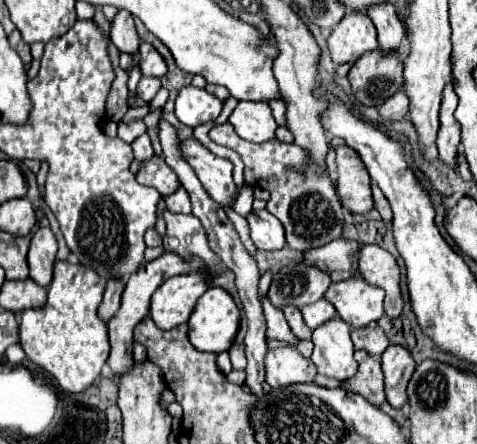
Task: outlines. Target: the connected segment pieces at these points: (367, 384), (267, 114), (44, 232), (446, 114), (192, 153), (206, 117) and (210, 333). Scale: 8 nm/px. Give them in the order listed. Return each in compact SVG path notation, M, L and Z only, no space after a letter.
M356 350L356 360L360 364L358 372L352 378L344 380L340 386L362 394L374 406L382 406L386 402L386 394L384 394L384 374L380 362L374 360L370 354L366 354L366 350Z
M238 102L230 116L230 124L238 136L250 142L268 142L276 138L276 120L272 110L264 102Z
M38 228L32 234L30 250L28 250L28 268L30 268L30 278L38 286L46 288L52 282L56 250L58 250L58 242L50 228Z
M450 82L442 90L442 104L440 104L440 130L436 138L436 146L440 152L442 162L456 168L456 156L460 148L460 126L454 118L454 106L458 104L458 96Z
M194 138L182 142L180 146L182 146L184 158L194 168L196 176L200 178L210 198L220 206L232 208L238 194L238 188L234 186L234 180L232 180L232 168L234 168L232 162L212 154Z
M186 86L176 98L176 116L186 126L200 126L204 122L216 120L222 112L222 100L204 88Z
M210 286L202 298L198 300L196 308L194 308L194 314L190 316L190 342L194 348L198 348L200 352L214 352L214 354L220 354L220 352L226 352L230 350L230 346L234 344L234 338L238 334L238 328L240 328L240 310L238 306L234 304L232 296L224 290L224 288L218 288L218 286Z

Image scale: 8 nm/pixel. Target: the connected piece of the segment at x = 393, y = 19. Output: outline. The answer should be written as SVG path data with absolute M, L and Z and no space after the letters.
M382 2L382 6L370 6L366 14L372 18L378 30L378 42L382 50L388 52L388 50L396 50L402 46L402 38L406 32L396 16L392 2Z

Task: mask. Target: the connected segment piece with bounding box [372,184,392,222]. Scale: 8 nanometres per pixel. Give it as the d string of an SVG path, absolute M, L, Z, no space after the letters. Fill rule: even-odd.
M372 184L372 194L374 194L374 206L376 206L376 210L380 212L382 220L384 220L384 222L392 222L392 210L390 210L390 204L388 204L386 196L382 194L382 190L380 190L376 184Z

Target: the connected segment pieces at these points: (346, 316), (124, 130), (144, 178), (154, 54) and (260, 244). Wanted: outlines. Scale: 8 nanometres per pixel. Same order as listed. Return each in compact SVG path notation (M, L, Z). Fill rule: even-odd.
M360 276L334 282L324 294L324 298L332 302L338 316L354 328L374 324L384 316L384 308L382 308L384 290L370 286Z
M136 120L136 122L132 122L132 124L118 124L118 136L124 140L124 142L134 142L140 134L144 134L146 132L146 126L144 126L144 122L142 120Z
M152 156L150 160L142 162L142 168L136 174L136 180L144 186L156 188L162 194L162 198L166 198L168 194L172 194L174 190L180 188L180 182L178 182L178 176L174 174L174 170L168 168L164 158L158 158L158 156Z
M146 42L140 44L140 72L144 76L164 76L166 74L166 62L158 54L158 50Z
M266 208L258 210L258 212L252 210L246 216L246 220L250 224L250 236L258 250L274 252L274 250L282 250L286 246L282 222L276 216L272 216Z

